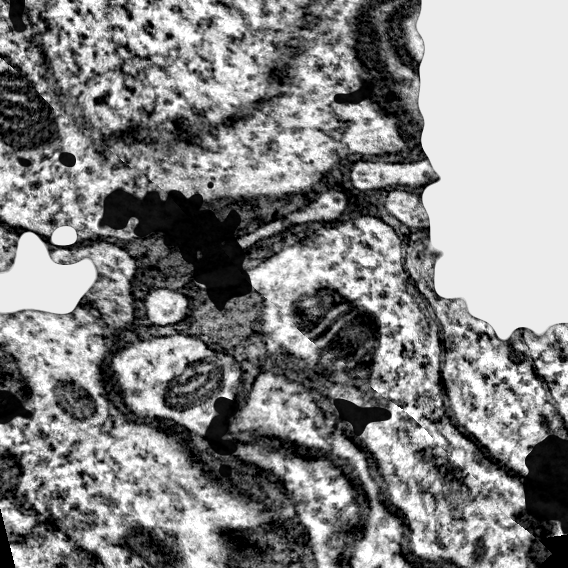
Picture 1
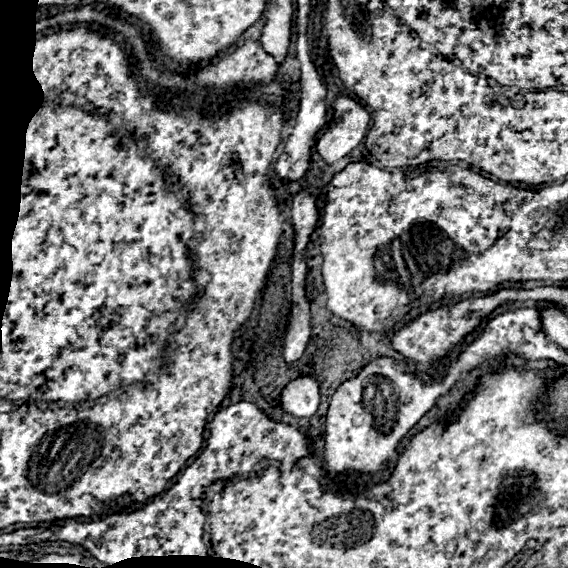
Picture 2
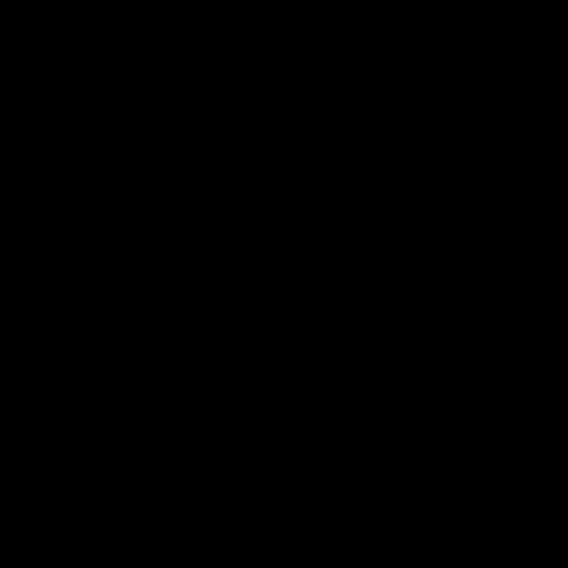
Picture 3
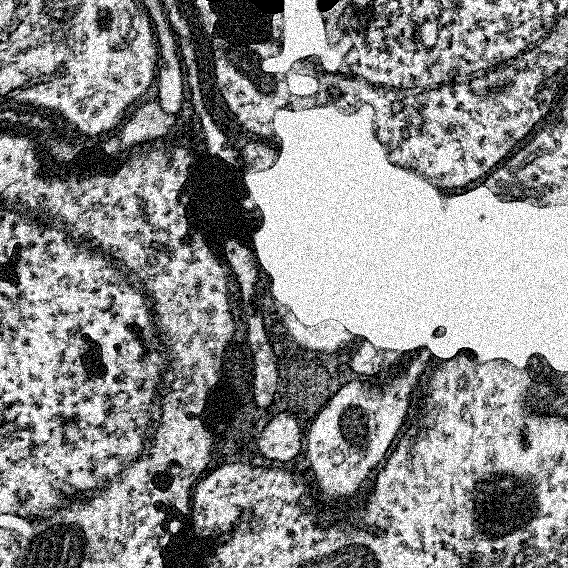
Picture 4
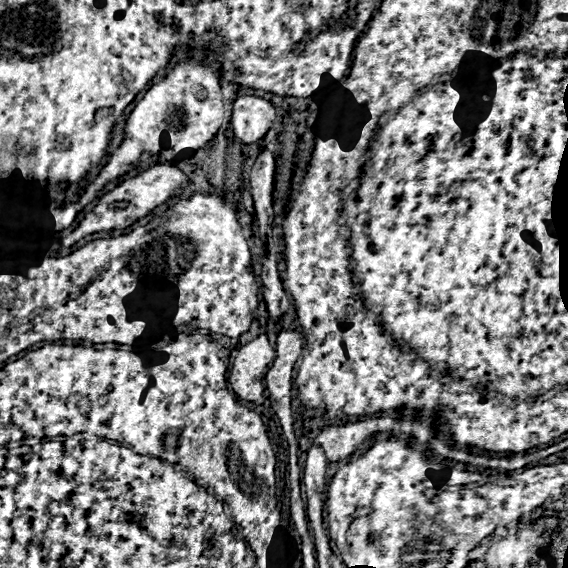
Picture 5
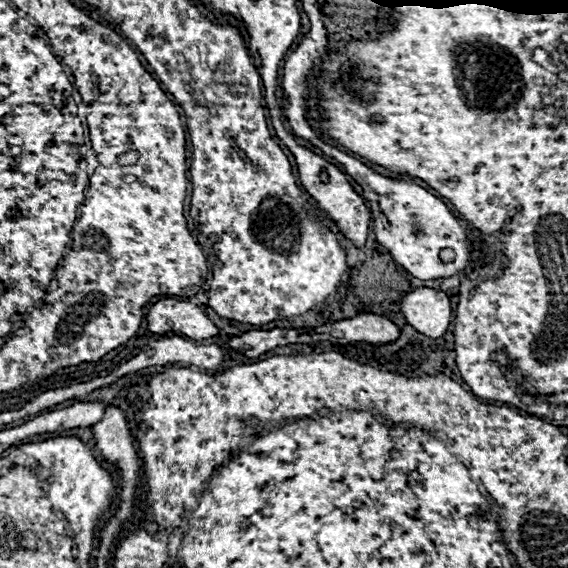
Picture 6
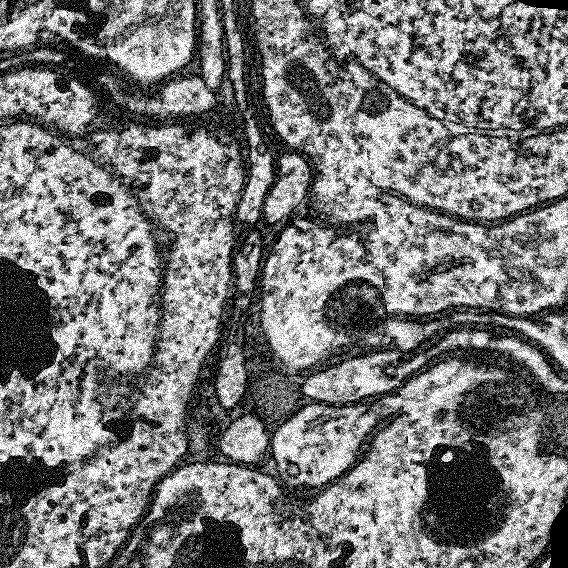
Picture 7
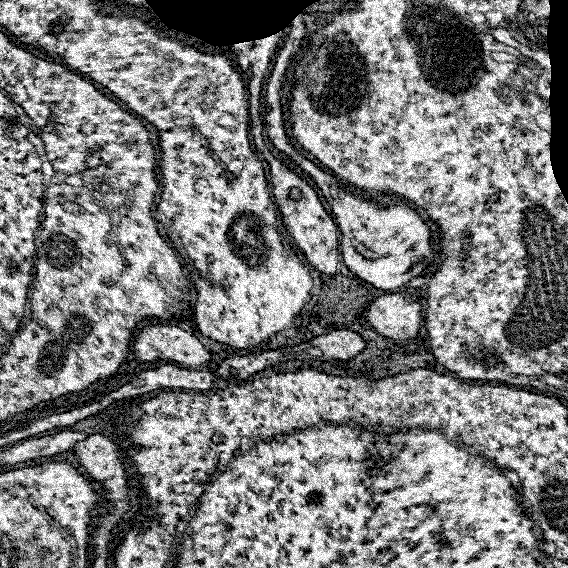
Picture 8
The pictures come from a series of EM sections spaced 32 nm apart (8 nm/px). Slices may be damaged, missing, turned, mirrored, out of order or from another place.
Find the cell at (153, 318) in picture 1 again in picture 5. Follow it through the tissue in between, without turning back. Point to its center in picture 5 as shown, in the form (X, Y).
(252, 118)

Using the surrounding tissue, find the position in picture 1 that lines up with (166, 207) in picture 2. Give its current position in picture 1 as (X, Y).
(262, 78)

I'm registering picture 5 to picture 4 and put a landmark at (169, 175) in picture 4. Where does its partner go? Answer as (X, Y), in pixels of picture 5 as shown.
(324, 385)

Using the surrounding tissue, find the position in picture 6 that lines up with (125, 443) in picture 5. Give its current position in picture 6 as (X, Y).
(86, 197)

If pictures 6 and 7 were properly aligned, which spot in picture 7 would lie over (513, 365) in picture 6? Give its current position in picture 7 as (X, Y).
(187, 521)

